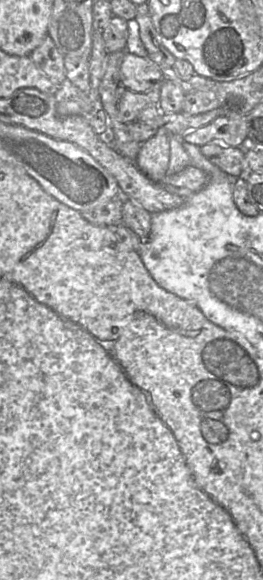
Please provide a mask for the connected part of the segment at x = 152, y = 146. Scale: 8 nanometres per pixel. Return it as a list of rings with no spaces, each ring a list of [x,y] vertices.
[[[165,128],[143,142],[136,156],[135,165],[151,181],[158,183],[167,172],[170,159],[170,134]]]

